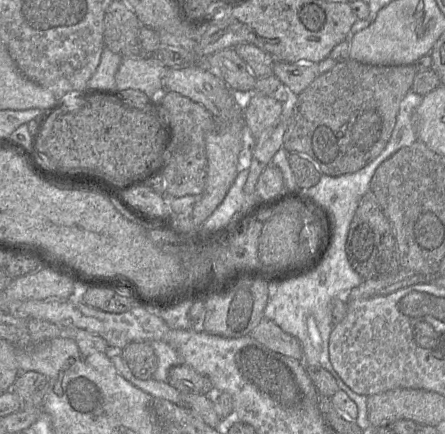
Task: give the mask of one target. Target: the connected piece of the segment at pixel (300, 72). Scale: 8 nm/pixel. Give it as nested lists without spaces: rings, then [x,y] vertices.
[[[276,60],[273,66],[275,75],[293,96],[302,93],[318,74],[318,63],[287,63]]]

